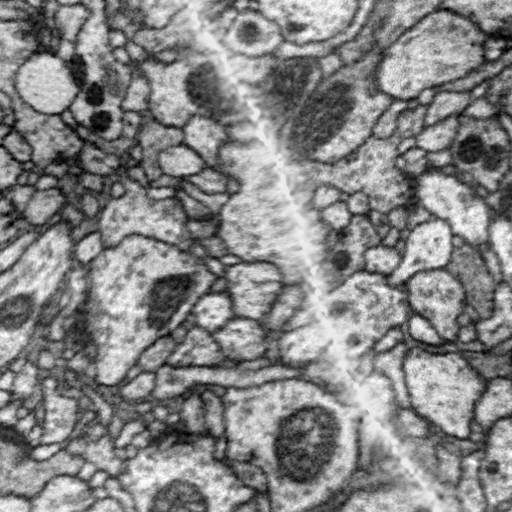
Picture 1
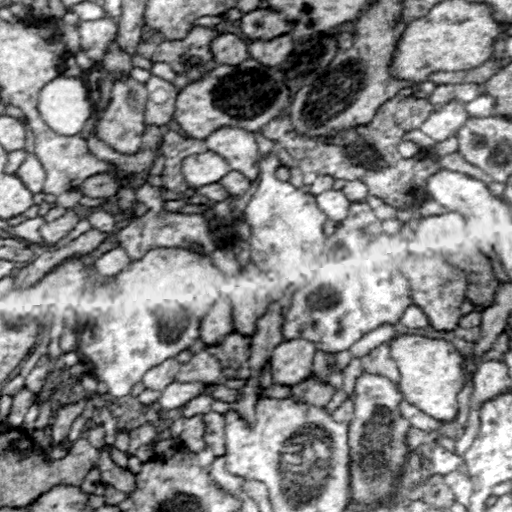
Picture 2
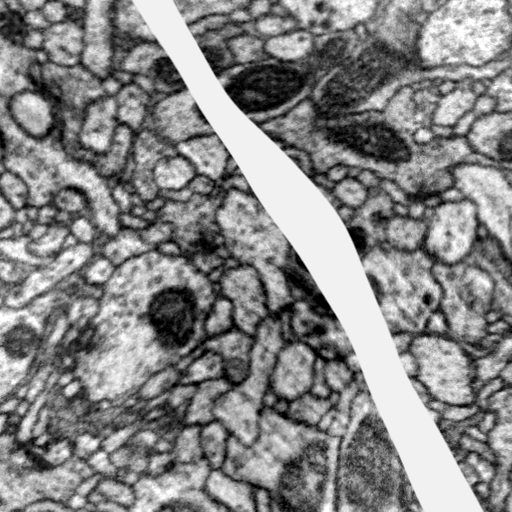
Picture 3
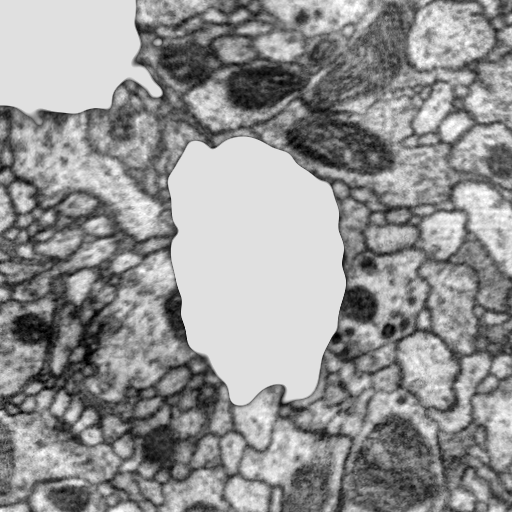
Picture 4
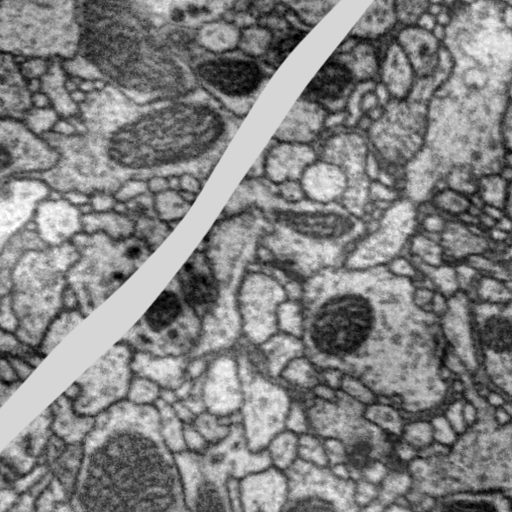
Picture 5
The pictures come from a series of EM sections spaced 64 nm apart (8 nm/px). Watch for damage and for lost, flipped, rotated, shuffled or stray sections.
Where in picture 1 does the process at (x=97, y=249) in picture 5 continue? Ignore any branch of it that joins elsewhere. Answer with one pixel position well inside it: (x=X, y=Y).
(x=357, y=313)

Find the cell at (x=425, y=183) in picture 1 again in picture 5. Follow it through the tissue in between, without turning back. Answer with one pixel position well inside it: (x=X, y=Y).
(x=12, y=209)

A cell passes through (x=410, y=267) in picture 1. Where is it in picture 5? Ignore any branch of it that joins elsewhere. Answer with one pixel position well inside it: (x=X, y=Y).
(x=57, y=221)

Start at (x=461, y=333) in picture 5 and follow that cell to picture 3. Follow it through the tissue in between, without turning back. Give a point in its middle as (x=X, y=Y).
(x=37, y=382)

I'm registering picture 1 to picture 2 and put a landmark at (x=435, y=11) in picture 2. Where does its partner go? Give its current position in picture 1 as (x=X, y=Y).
(x=432, y=20)

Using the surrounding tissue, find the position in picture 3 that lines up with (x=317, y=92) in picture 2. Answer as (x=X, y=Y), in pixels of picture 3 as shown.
(x=330, y=88)

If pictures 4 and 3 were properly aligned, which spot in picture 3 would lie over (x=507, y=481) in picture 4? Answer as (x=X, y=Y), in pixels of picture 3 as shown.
(x=511, y=463)

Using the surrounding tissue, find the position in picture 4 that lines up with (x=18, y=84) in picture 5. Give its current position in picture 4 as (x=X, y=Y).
(x=474, y=93)

